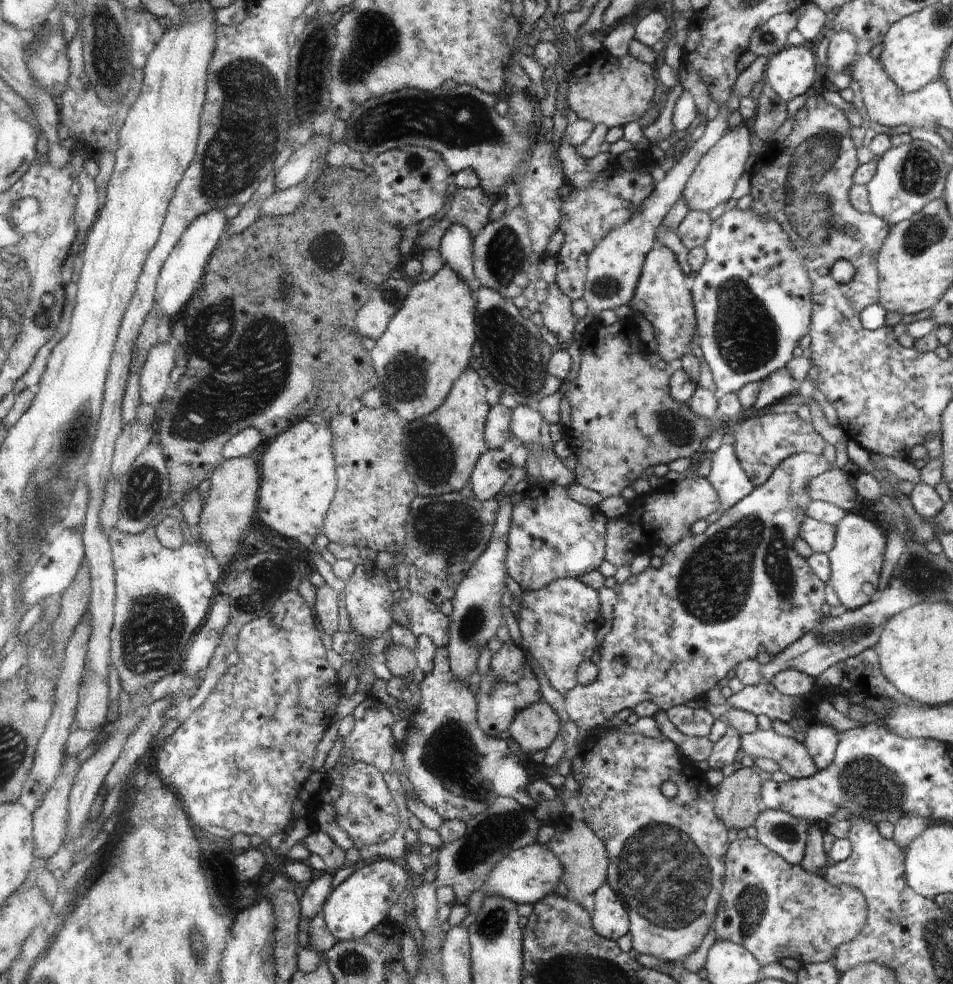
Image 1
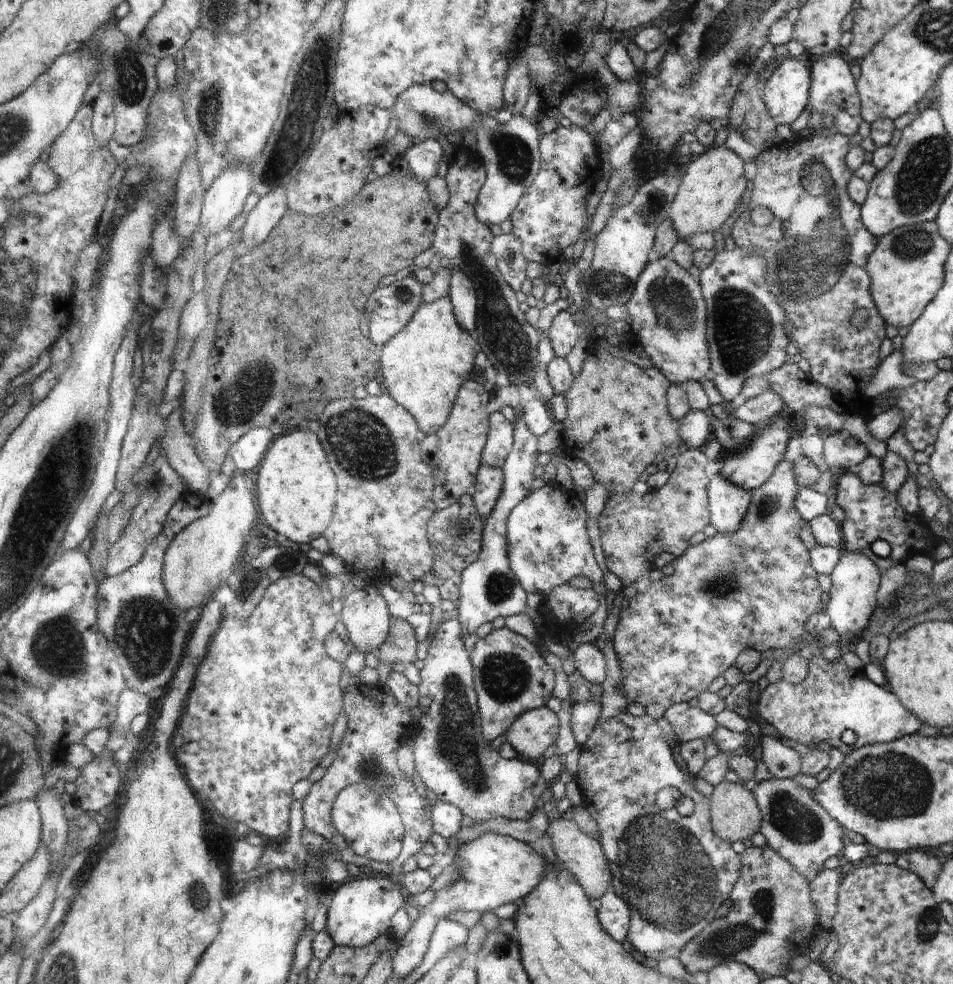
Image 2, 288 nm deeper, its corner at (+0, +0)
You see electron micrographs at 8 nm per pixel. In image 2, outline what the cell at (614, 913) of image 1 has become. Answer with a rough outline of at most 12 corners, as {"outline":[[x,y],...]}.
{"outline":[[613,890],[599,898],[599,920],[621,944],[627,932],[627,904]]}

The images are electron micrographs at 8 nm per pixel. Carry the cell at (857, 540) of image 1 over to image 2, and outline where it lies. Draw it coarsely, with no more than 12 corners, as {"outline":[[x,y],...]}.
{"outline":[[841,552],[825,612],[839,636],[869,624],[881,580],[863,552]]}

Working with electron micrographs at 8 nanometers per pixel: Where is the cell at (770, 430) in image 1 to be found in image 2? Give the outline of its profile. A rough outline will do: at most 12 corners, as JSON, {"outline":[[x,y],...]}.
{"outline":[[787,416],[753,436],[745,452],[723,460],[721,476],[749,492],[783,460]]}

